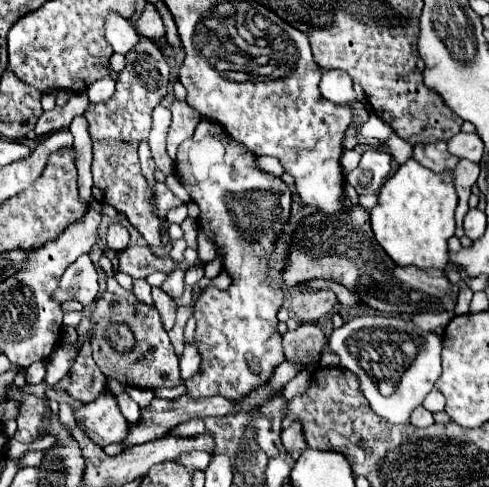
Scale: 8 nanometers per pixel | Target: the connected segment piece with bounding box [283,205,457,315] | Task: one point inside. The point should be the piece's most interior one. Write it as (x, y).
(342, 248)

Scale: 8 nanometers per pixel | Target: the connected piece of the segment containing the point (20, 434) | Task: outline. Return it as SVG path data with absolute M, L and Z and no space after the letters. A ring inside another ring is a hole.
M11 391L9 393L11 399L21 399L21 413L17 417L17 433L15 439L21 443L30 442L37 437L37 427L43 419L43 401L31 395L21 395L19 391Z

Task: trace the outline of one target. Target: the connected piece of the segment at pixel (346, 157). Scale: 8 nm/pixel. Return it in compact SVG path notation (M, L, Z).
M353 149L353 151L345 151L345 153L343 153L343 157L341 157L343 171L345 171L345 173L353 171L353 169L359 165L359 159L361 159L361 153L359 153L357 149Z

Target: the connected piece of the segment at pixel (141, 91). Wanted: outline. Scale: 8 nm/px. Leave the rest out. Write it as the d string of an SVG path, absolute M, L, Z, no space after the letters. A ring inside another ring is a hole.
M141 37L139 45L127 53L127 67L119 73L117 89L105 103L91 103L87 107L85 119L89 123L89 137L93 141L93 199L115 207L115 211L125 213L129 223L147 239L149 247L163 255L163 245L159 239L159 225L165 213L173 207L183 205L165 183L157 183L157 193L151 197L145 177L141 175L137 147L147 141L151 131L151 113L161 103L167 93L169 65L161 55L159 47L149 39Z

